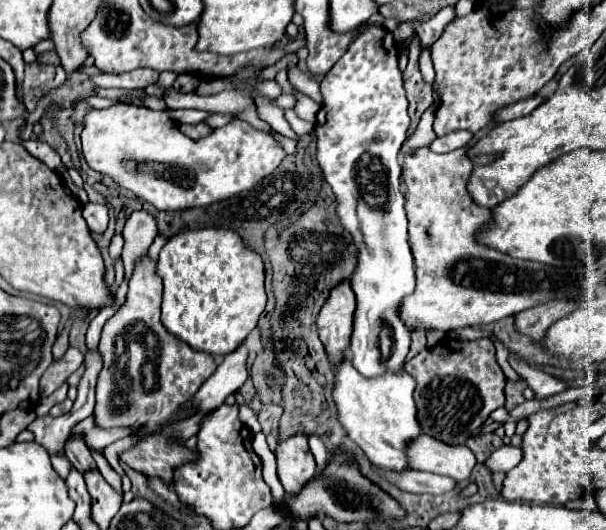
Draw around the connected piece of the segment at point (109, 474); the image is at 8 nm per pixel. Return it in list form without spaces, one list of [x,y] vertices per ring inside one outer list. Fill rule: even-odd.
[[[90,449],[90,453],[93,459],[96,461],[98,465],[98,470],[103,476],[103,478],[121,495],[123,494],[122,491],[122,483],[121,483],[121,476],[119,476],[108,464],[106,458],[103,454],[96,453]]]

